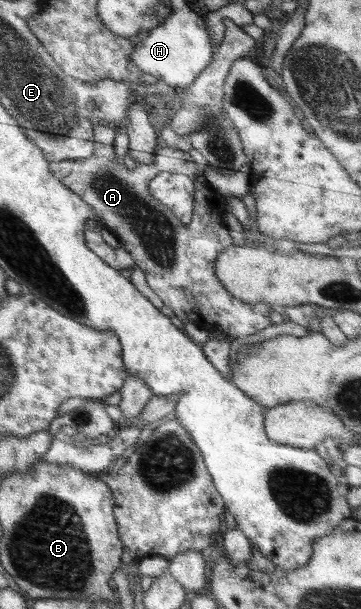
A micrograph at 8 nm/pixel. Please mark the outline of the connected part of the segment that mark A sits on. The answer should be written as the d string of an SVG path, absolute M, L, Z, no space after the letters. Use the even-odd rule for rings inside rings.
M102 123L94 125L93 132L95 149L92 156L49 162L50 172L96 211L104 227L121 240L122 249L140 260L138 268L144 271L148 286L170 307L181 324L199 324L235 338L252 336L272 326L274 323L270 313L275 307L266 303L244 303L232 297L218 281L216 260L220 253L233 244L222 220L228 211L228 201L207 181L202 181L202 174L190 154L159 143L152 164L138 162L134 169L126 169L114 156L116 127ZM159 172L175 172L194 180L193 215L188 224L184 224L166 205L160 204L151 195L149 182Z

